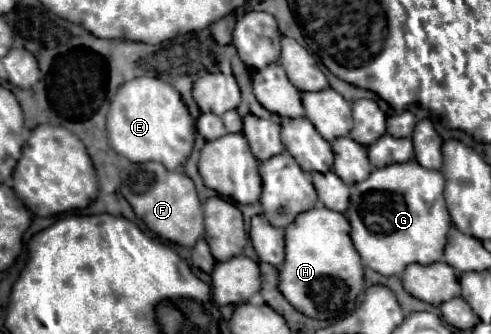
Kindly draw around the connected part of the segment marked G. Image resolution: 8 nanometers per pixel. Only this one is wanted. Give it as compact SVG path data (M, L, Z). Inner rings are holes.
M416 160L378 168L366 180L354 184L346 216L352 226L352 242L364 266L382 276L400 276L404 268L414 262L434 264L442 260L446 232L452 226L444 200L442 172L420 168ZM386 252L390 252L392 258L382 258Z

